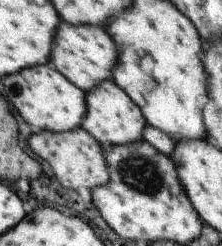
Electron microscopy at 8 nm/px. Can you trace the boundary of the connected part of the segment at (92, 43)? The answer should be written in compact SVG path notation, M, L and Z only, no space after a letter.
M60 21L56 27L50 51L50 63L61 72L61 75L84 92L103 80L111 79L112 69L116 67L117 60L118 49L105 31L105 27L91 24L71 25L66 21Z

